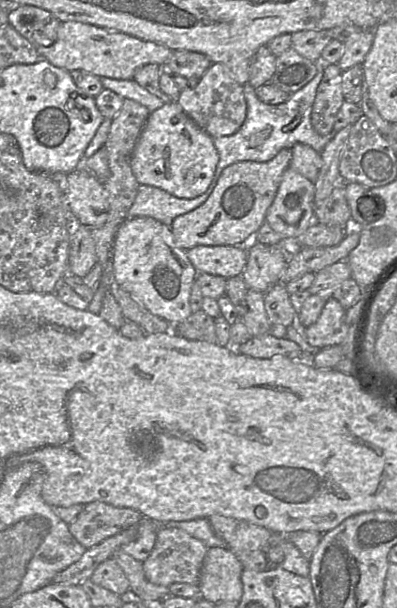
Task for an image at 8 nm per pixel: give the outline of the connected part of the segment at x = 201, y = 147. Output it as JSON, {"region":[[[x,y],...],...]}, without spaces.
{"region":[[[172,100],[149,114],[133,150],[130,165],[139,184],[158,187],[178,198],[191,199],[208,189],[218,161],[219,154],[213,137]]]}

